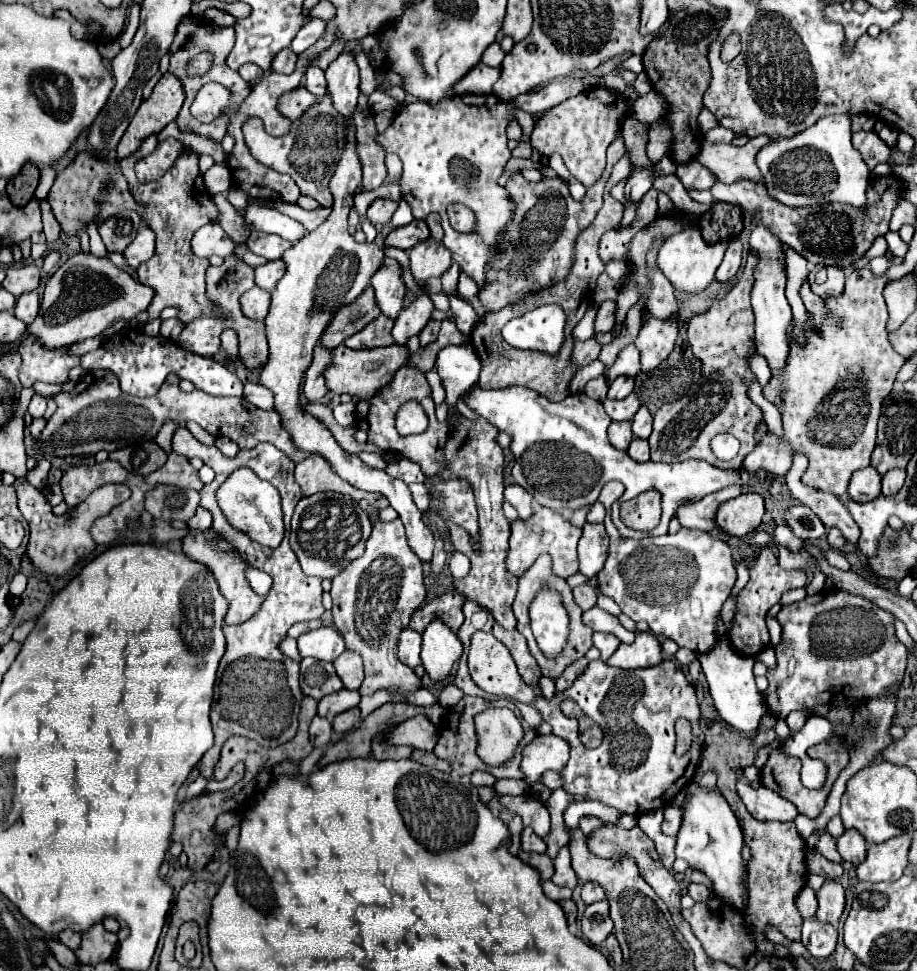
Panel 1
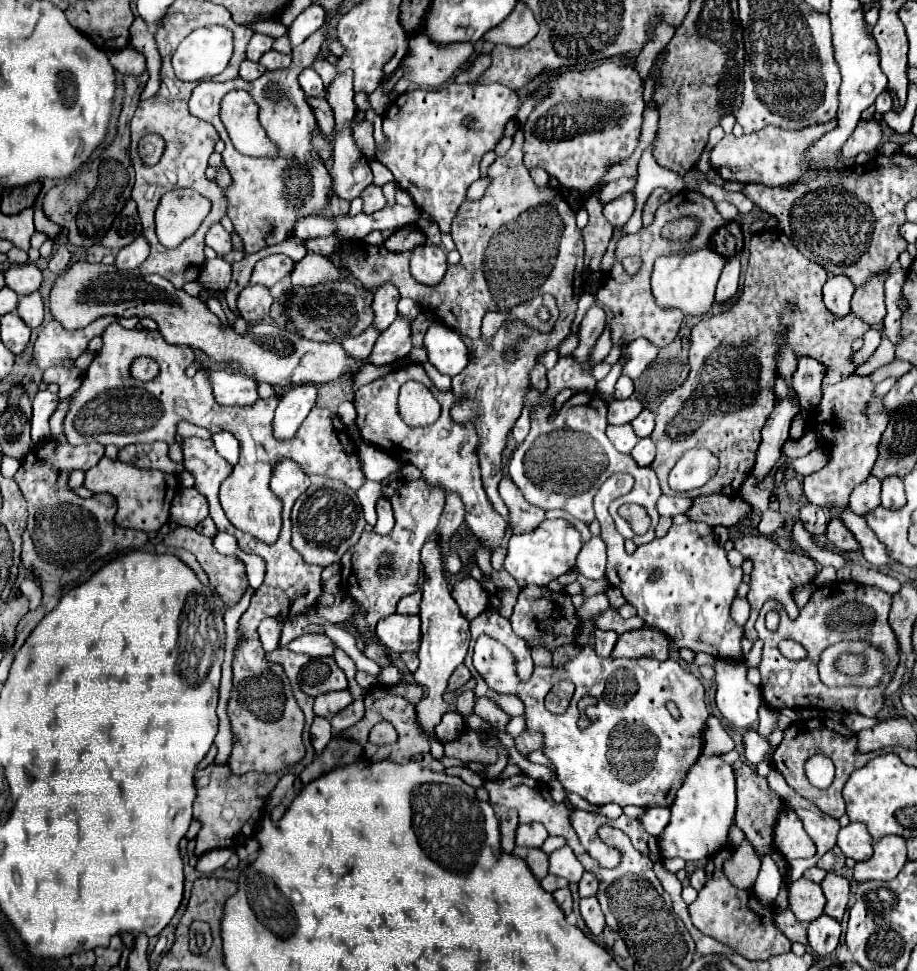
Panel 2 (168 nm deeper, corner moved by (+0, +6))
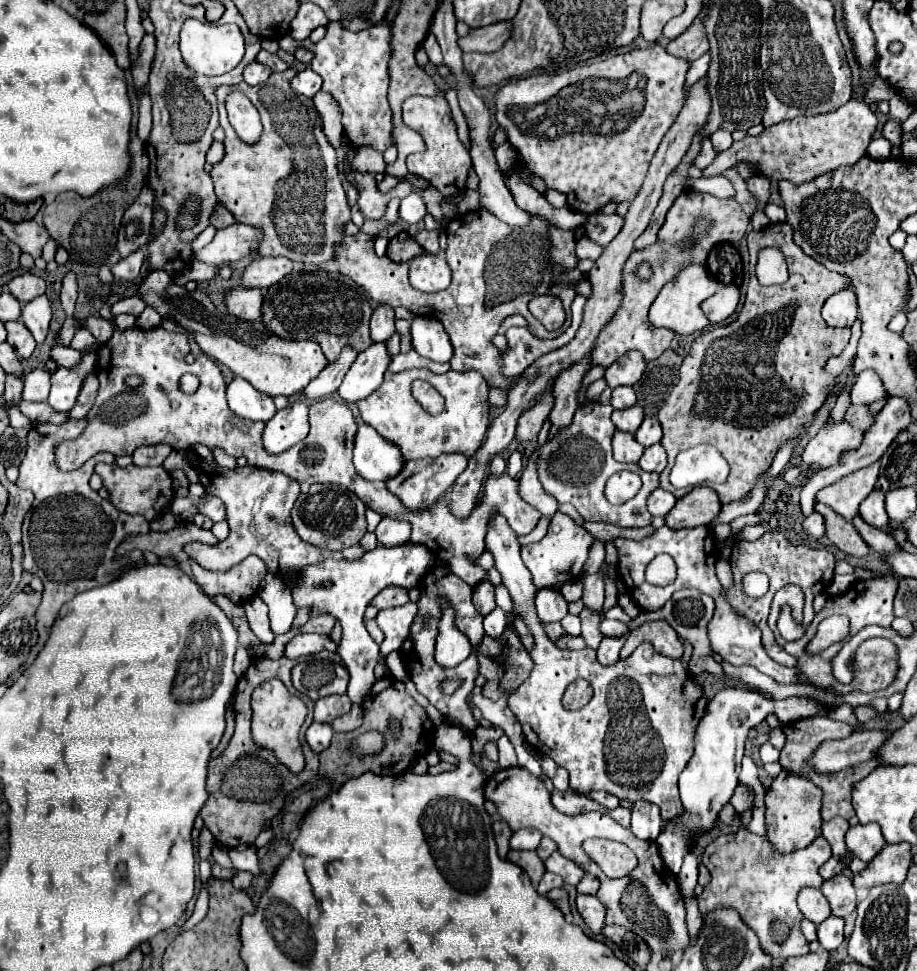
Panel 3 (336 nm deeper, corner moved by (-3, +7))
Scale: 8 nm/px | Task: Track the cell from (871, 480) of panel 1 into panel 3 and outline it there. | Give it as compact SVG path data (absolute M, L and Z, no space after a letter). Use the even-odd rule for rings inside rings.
M873 490L859 506L861 518L875 526L875 528L887 528L889 526L889 516L885 512L885 494L879 490Z

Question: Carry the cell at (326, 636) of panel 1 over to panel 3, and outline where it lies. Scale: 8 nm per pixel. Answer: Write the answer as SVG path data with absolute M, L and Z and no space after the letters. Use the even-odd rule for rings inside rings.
M297 634L295 638L291 638L285 644L285 656L291 660L315 654L319 650L335 652L337 646L335 646L335 642L329 640L329 636L323 636L323 634Z

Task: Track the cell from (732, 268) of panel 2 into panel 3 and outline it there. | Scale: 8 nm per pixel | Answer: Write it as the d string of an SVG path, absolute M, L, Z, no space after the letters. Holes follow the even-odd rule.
M719 286L719 290L707 298L707 302L703 302L703 312L707 314L707 320L711 324L721 324L723 320L727 320L739 302L739 288L737 286Z

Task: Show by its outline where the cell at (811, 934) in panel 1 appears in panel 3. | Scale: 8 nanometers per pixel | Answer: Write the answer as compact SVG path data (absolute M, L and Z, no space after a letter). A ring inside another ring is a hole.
M829 916L827 920L823 920L817 926L817 936L819 936L819 942L825 950L831 952L831 950L839 948L843 942L843 918Z

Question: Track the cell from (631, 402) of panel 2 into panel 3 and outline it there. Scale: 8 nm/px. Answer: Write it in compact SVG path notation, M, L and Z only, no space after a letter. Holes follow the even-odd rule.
M631 406L631 408L625 408L625 410L613 412L613 424L617 426L617 430L631 432L631 434L637 432L643 418L645 418L645 414L643 414L643 408L639 408L639 406Z

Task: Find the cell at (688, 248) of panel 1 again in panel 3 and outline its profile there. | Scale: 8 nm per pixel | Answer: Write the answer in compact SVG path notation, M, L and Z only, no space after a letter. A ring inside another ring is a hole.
M687 266L679 272L679 276L671 282L667 282L663 286L663 290L659 292L659 296L655 298L655 302L651 304L649 310L649 322L655 328L667 328L673 330L677 336L689 336L695 332L701 332L709 326L709 320L705 318L705 314L701 312L701 302L707 300L711 294L715 294L717 290L717 282L709 276L709 272L705 270L705 266Z

